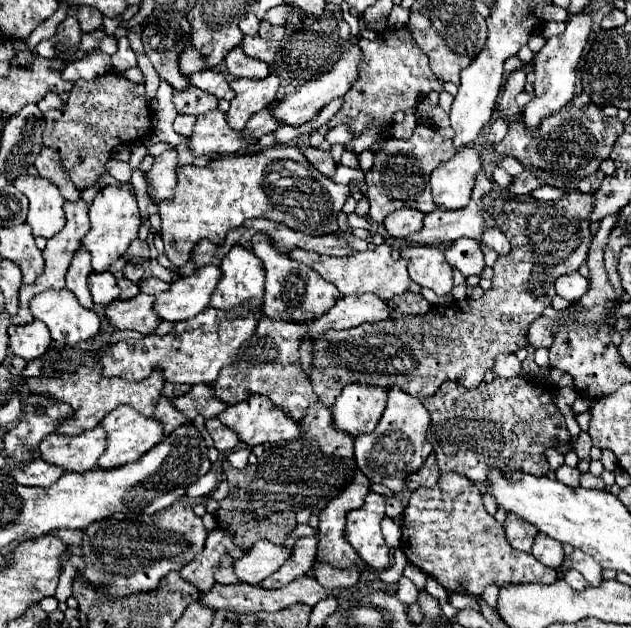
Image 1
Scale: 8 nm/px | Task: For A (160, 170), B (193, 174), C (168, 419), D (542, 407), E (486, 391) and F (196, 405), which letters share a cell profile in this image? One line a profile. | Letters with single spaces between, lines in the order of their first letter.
A
B
C
D E
F

